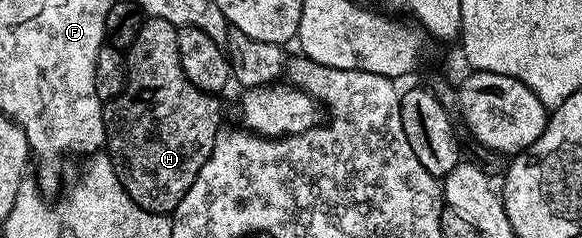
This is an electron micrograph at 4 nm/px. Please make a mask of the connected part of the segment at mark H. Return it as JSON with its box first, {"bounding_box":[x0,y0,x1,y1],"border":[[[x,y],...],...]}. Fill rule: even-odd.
{"bounding_box":[103,17,223,215],"border":[[[147,17],[146,20],[144,20],[141,31],[137,35],[137,39],[125,53],[125,60],[127,62],[127,82],[123,88],[123,94],[113,101],[106,102],[103,107],[103,125],[107,129],[105,152],[107,156],[110,157],[113,167],[117,171],[120,183],[125,187],[125,191],[128,195],[130,195],[142,209],[148,209],[151,213],[162,213],[164,215],[174,214],[177,203],[181,203],[185,191],[189,191],[189,187],[193,187],[193,183],[197,179],[201,167],[205,167],[205,163],[213,151],[215,140],[219,138],[221,132],[221,126],[219,126],[219,124],[223,121],[223,109],[219,106],[220,98],[206,93],[205,91],[201,91],[197,87],[193,87],[193,83],[189,83],[185,71],[181,71],[181,55],[177,51],[178,34],[179,29],[173,23],[169,23],[160,17]]]}

